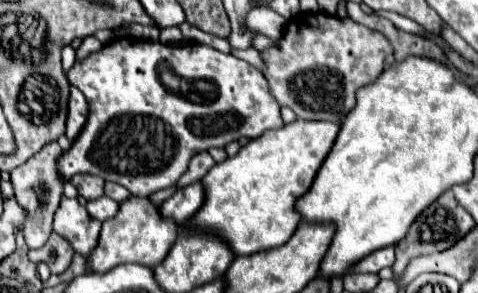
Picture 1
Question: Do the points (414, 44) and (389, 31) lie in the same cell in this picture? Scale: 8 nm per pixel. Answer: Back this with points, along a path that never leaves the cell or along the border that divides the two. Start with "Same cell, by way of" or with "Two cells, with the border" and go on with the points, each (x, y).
Same cell, by way of (401, 41)

